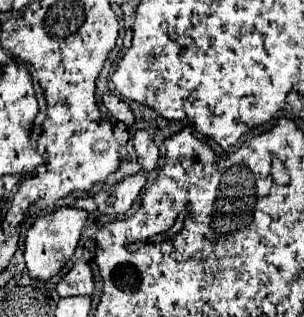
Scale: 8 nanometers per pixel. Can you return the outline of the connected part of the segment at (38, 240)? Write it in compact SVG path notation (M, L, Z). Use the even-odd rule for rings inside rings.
M59 207L57 211L35 219L25 237L25 263L33 279L51 279L53 275L59 273L59 269L71 259L85 221L87 211L81 211L77 207Z

